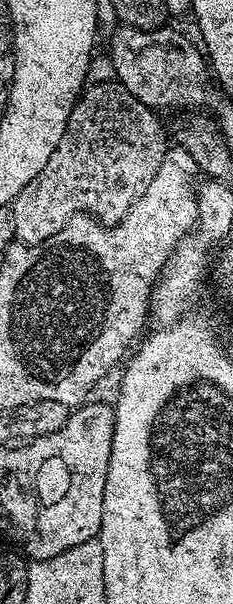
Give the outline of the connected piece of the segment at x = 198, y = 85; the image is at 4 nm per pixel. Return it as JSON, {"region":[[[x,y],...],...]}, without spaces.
{"region":[[[121,25],[117,27],[108,38],[109,49],[107,55],[112,59],[117,72],[116,80],[120,81],[121,86],[139,103],[143,103],[147,108],[154,111],[161,109],[185,109],[181,111],[197,111],[201,104],[208,99],[209,85],[205,82],[205,73],[207,77],[207,61],[203,56],[202,50],[189,37],[184,37],[177,29],[162,27],[159,29],[136,29],[130,25]]]}

